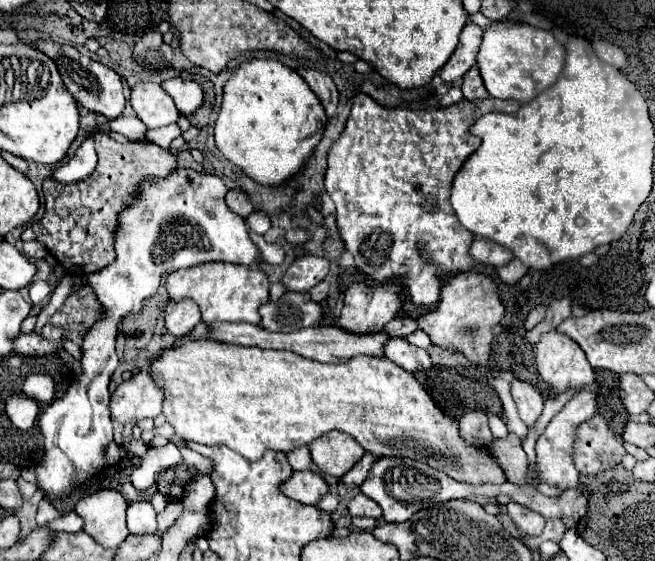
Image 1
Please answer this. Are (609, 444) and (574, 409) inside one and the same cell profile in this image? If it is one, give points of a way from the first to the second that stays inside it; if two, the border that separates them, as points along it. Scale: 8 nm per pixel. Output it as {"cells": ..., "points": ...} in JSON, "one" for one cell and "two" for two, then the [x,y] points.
{"cells":"two","points":[[581,475],[575,468],[573,460],[576,429],[597,414]]}

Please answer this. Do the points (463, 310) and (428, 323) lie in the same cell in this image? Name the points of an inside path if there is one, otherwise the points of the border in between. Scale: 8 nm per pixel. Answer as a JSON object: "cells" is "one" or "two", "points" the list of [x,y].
{"cells":"one","points":[[446,312]]}

